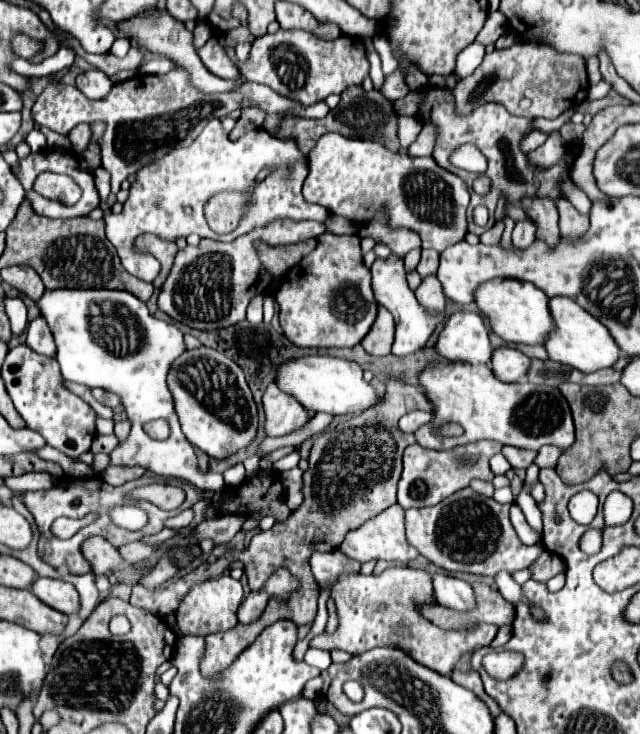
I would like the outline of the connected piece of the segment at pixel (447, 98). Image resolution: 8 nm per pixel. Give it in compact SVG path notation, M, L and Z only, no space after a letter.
M428 87L426 89L426 103L420 107L418 111L418 117L424 119L424 121L432 121L434 125L438 125L438 145L434 149L434 159L438 161L438 165L444 165L444 169L456 173L458 177L462 177L466 181L466 185L472 185L474 179L478 177L476 173L470 173L470 171L464 171L464 169L458 169L450 163L450 155L464 143L472 143L476 145L482 155L488 159L488 175L492 179L492 189L488 195L474 195L472 191L472 201L470 201L470 209L478 207L478 205L486 205L488 211L490 211L490 223L486 227L478 227L478 225L470 225L468 231L470 233L476 233L476 235L482 235L484 231L488 231L492 225L494 225L494 211L496 211L496 205L498 205L498 199L502 195L506 195L506 201L508 203L518 203L522 201L524 197L548 197L552 201L556 199L564 199L564 191L562 191L562 183L566 177L570 177L570 169L572 169L572 163L576 159L576 151L572 145L568 145L568 151L564 153L564 157L552 165L550 169L538 169L536 165L530 163L530 157L528 153L524 153L520 149L520 141L532 131L532 123L534 119L532 117L518 117L518 115L512 115L508 113L502 105L498 103L486 103L482 105L480 109L476 109L476 113L468 115L468 117L460 117L454 113L454 105L452 105L452 91L450 89L434 89L434 87Z

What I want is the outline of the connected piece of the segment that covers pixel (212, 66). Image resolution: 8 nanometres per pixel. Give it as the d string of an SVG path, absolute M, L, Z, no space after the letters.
M212 35L208 39L208 43L198 53L200 53L200 59L204 61L206 69L210 73L216 73L216 77L224 77L224 79L238 79L240 77L240 69L228 57L228 53L218 37Z

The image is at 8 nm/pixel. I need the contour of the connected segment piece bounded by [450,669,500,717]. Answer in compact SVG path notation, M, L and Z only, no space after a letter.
M456 669L450 677L452 677L454 683L458 683L458 685L470 689L470 691L474 691L474 693L492 709L492 715L494 715L494 717L500 715L500 705L486 695L486 691L484 691L484 687L482 687L482 679L480 679L480 675L478 675L476 671L458 671L458 669Z

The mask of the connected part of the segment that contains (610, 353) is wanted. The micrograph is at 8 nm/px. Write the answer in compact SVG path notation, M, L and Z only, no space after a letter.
M552 297L550 309L552 309L552 317L554 317L558 329L550 337L548 345L544 345L544 347L546 347L552 361L570 365L582 373L594 373L600 369L608 369L618 361L620 347L614 341L614 337L610 335L610 331L594 315L590 315L586 309L582 309L574 299Z

